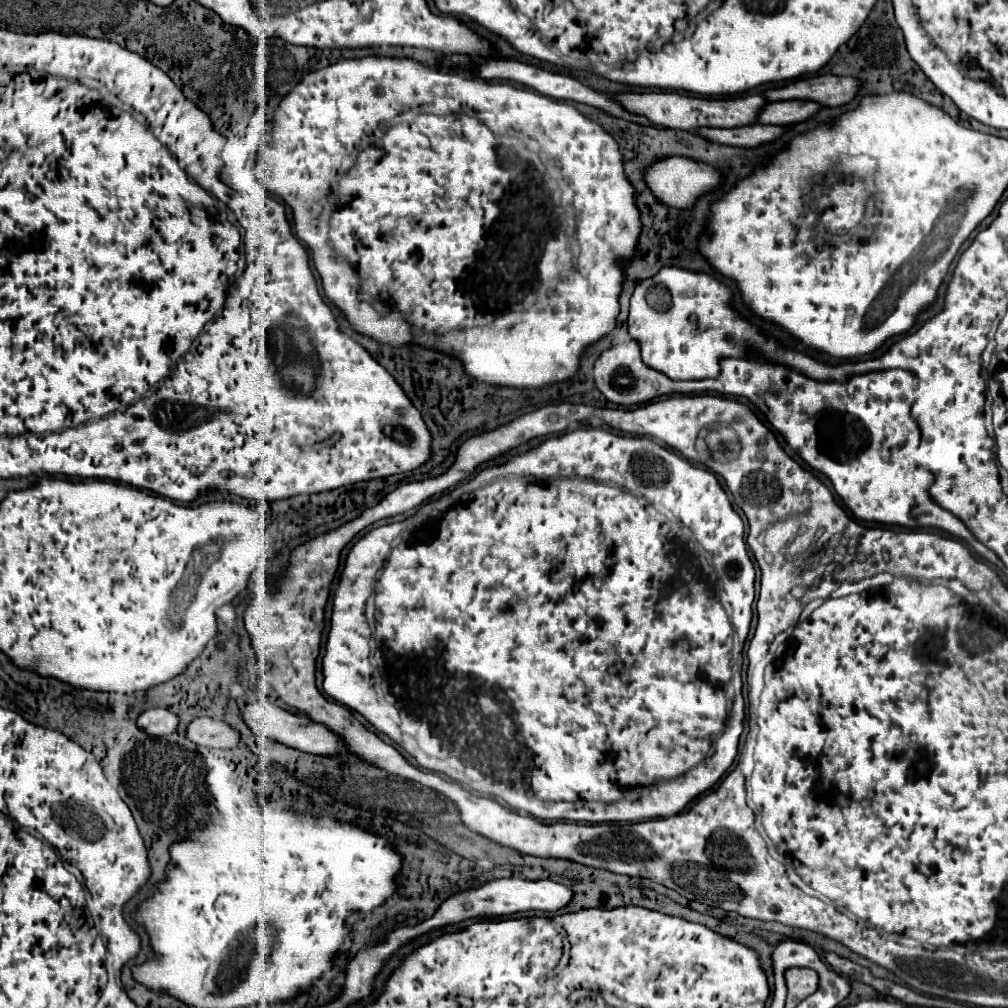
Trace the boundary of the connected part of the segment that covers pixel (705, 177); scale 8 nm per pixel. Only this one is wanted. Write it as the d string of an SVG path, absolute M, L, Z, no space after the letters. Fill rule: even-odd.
M668 157L668 159L656 161L654 165L648 167L644 177L646 177L648 187L650 187L650 191L654 193L656 199L660 199L662 203L666 203L670 207L678 207L678 209L692 207L694 201L702 193L706 193L710 189L716 189L722 181L722 175L714 167L710 167L706 163L686 159L686 157Z

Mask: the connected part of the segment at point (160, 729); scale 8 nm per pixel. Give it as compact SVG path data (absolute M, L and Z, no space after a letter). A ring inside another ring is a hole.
M148 709L138 717L138 727L150 735L172 735L180 727L180 717L168 709Z

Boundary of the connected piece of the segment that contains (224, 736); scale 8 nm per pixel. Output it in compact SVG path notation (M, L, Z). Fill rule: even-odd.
M198 717L188 725L186 731L188 731L188 739L202 745L202 747L236 749L242 745L240 733L222 719Z

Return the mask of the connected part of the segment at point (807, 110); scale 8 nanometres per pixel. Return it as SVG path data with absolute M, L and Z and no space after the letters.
M776 101L768 103L758 111L756 123L760 125L792 125L806 121L820 109L818 103L812 101Z

